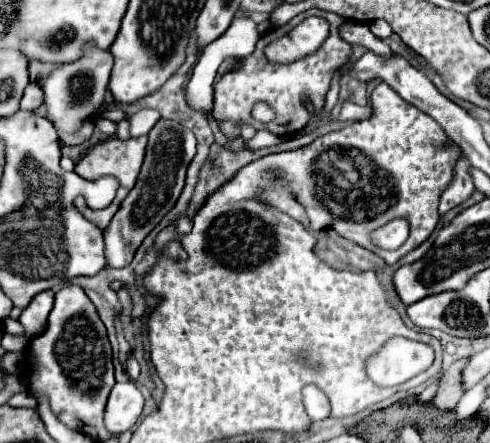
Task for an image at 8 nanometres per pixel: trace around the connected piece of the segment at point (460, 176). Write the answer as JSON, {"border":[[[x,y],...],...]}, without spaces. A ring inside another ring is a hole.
{"border":[[[460,157],[456,167],[454,167],[454,179],[450,181],[450,185],[444,189],[442,193],[442,199],[440,199],[440,213],[444,215],[446,211],[450,211],[452,207],[464,203],[472,191],[474,191],[474,185],[468,185],[468,159],[466,157]]]}

